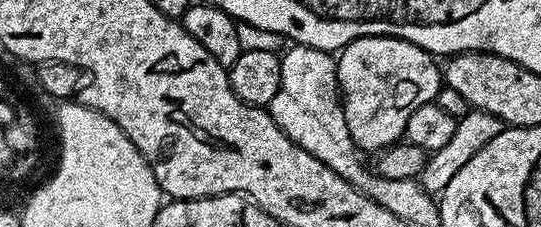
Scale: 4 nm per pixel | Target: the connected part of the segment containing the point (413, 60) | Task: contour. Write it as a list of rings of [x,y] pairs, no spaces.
[[[359,37],[341,50],[337,57],[338,88],[349,135],[359,151],[378,154],[394,145],[406,134],[409,115],[417,107],[432,104],[444,88],[444,74],[435,66],[436,58],[421,47],[399,37]]]

